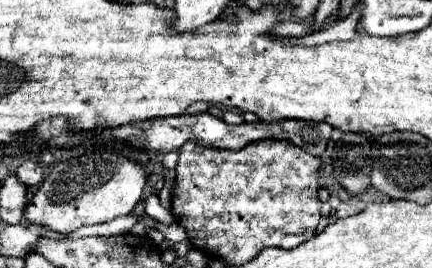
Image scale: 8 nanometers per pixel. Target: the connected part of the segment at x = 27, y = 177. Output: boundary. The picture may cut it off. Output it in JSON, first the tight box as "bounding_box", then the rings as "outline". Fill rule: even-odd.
{"bounding_box":[16,161,42,187],"outline":[[[24,161],[20,167],[18,167],[18,171],[16,171],[16,177],[18,177],[18,181],[22,183],[22,185],[28,185],[28,187],[32,187],[32,185],[38,185],[40,181],[42,181],[42,167],[40,165],[36,165],[34,161]]]}

